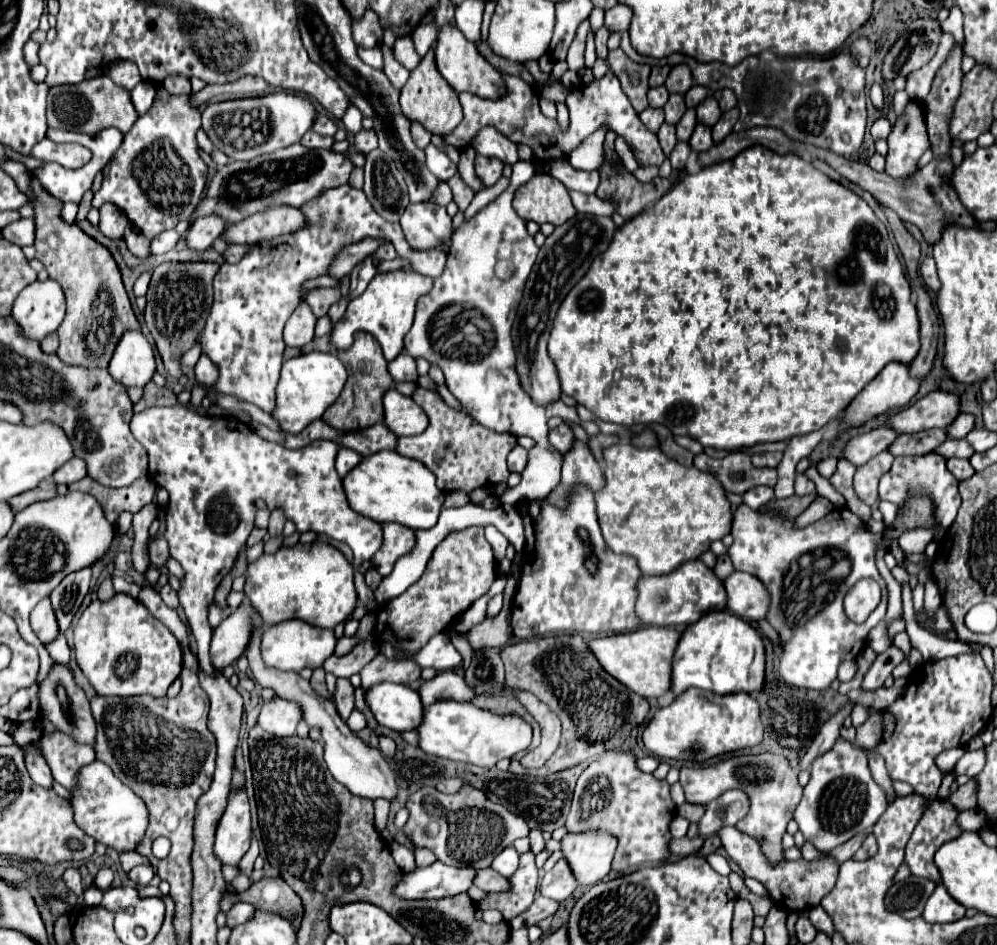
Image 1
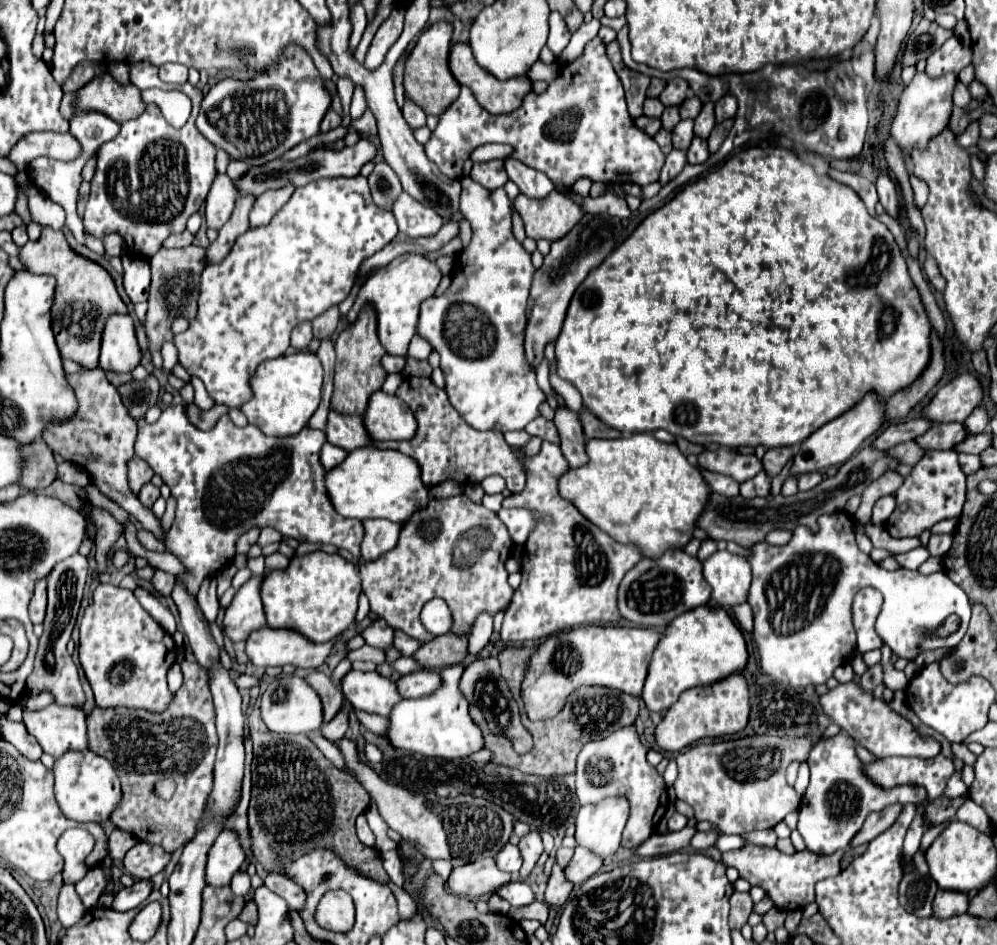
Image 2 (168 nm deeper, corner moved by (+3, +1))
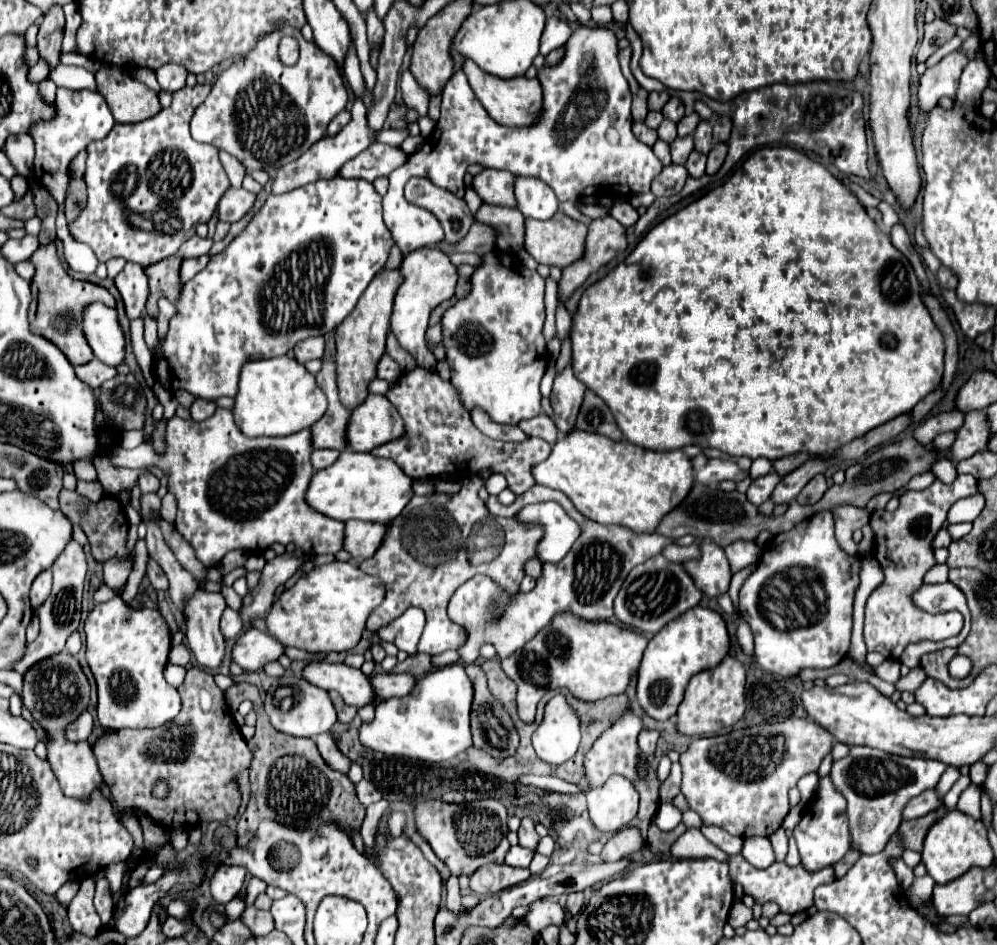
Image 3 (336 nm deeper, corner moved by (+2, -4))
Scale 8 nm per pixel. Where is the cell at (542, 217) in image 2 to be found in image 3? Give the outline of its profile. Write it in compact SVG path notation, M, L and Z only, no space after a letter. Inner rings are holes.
M555 212L549 220L525 220L525 250L547 266L567 266L583 254L583 242L587 226L569 218L563 212Z

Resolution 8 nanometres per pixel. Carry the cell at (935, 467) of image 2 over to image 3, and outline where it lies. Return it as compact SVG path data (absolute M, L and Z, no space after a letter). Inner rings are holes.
M957 474L957 478L955 478L953 484L943 484L937 478L929 488L925 488L921 492L915 492L915 490L903 492L901 498L899 498L899 508L893 514L885 514L885 512L871 514L871 528L875 532L873 554L875 554L875 558L879 560L879 564L883 568L885 580L883 580L883 584L879 588L875 588L871 592L871 596L867 598L867 604L865 604L865 644L867 644L869 652L881 652L889 660L899 660L899 656L903 654L903 650L909 644L917 644L917 642L925 642L925 640L929 640L929 642L941 642L941 640L953 638L953 636L957 636L961 632L961 628L963 628L963 616L959 612L951 610L951 612L943 612L943 614L927 614L927 612L923 612L923 610L919 610L919 608L913 606L913 602L911 602L911 590L915 590L915 588L919 588L923 584L925 572L935 564L931 542L933 542L937 530L943 526L949 508L957 500L975 496L977 492L979 492L977 490L977 480L971 478L971 474Z

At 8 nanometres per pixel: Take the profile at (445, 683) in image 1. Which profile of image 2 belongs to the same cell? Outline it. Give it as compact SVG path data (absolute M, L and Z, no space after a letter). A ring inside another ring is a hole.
M414 671L408 675L402 675L396 681L396 689L404 699L414 699L414 697L424 697L434 693L440 687L440 675L436 671Z

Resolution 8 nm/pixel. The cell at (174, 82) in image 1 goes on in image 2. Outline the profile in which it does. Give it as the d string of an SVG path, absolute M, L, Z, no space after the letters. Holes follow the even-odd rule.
M166 63L160 67L160 79L166 83L182 85L188 79L188 67L178 65L178 63Z

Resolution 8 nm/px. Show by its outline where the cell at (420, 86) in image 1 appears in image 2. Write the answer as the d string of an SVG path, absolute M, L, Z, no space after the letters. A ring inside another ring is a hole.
M438 21L438 23L430 25L420 35L416 47L412 49L410 57L406 59L404 91L412 101L416 101L424 109L426 115L444 113L448 109L448 105L456 101L458 91L460 91L460 85L448 67L448 55L450 55L450 47L452 47L452 31L454 31L452 23L448 23L448 21Z

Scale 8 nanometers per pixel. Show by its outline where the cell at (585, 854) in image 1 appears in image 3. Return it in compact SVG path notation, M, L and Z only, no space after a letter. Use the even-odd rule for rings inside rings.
M611 776L605 786L587 792L587 806L589 818L599 832L617 834L635 820L639 794L627 778Z

